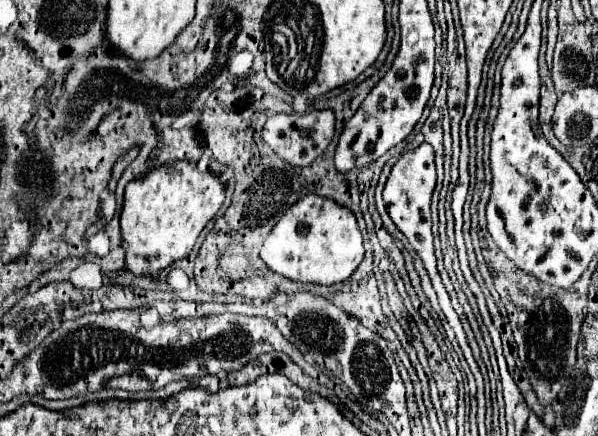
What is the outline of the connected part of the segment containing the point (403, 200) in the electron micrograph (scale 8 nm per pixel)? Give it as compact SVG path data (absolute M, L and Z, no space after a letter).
M420 144L416 150L410 150L406 154L400 156L400 160L392 166L392 172L386 180L386 186L384 186L384 202L386 202L386 210L392 218L392 222L398 226L398 230L404 232L404 236L408 238L410 246L420 254L420 258L424 260L424 266L430 274L430 280L432 280L432 286L438 294L438 300L440 300L440 306L442 306L442 312L446 314L450 326L454 328L456 332L456 338L462 346L462 352L472 368L472 374L474 378L478 378L478 364L472 356L472 350L470 350L470 344L466 340L466 334L464 334L464 328L462 328L462 322L456 314L456 310L452 308L450 304L450 298L448 298L448 292L440 280L440 274L436 270L436 258L434 258L434 244L432 244L432 220L430 220L430 198L432 198L432 192L434 192L434 186L436 186L436 166L434 166L434 150L430 144Z

